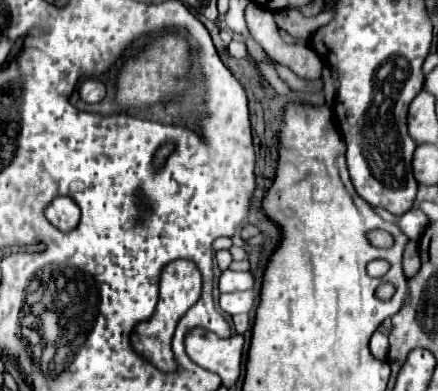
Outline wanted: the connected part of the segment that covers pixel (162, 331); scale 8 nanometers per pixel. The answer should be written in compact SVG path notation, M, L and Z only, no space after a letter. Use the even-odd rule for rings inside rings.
M175 260L165 266L161 274L161 290L159 290L159 304L150 320L141 322L131 332L131 348L139 354L145 362L153 364L157 370L169 374L177 370L177 360L171 352L171 336L175 332L177 322L199 300L201 296L201 274L189 260Z

